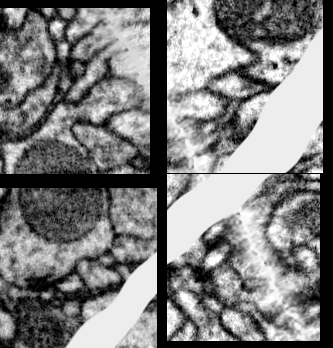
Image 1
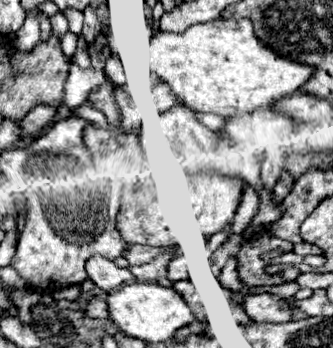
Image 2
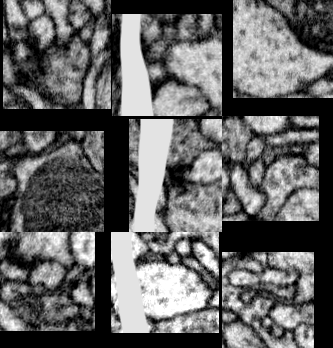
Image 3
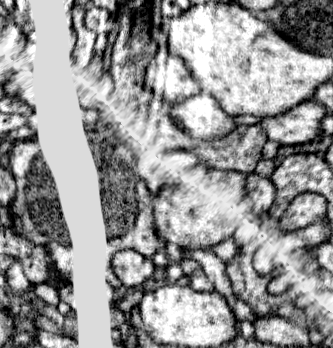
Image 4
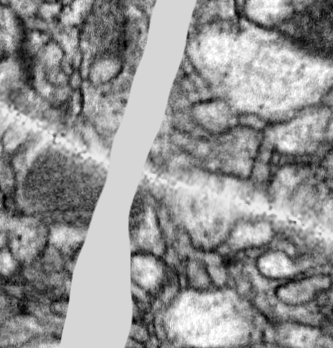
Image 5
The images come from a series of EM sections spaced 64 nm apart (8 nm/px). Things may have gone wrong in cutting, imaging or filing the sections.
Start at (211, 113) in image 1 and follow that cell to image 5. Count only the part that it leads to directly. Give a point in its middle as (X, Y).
(305, 134)

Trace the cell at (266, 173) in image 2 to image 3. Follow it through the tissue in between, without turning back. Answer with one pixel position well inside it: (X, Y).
(256, 149)

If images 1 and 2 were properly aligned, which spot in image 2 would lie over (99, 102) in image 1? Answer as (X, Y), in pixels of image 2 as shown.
(118, 109)

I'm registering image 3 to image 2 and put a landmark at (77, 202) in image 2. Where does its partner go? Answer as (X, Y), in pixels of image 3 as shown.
(69, 209)

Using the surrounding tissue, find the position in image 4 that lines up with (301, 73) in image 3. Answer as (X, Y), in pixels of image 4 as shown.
(289, 83)

